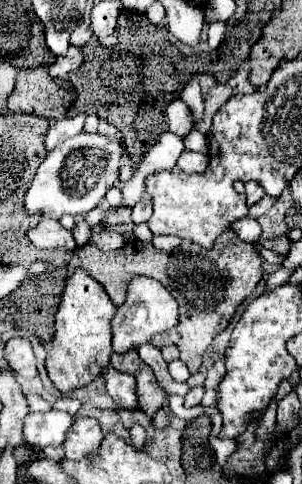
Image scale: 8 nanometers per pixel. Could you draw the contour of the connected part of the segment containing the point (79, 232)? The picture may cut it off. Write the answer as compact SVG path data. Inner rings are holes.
M83 217L75 219L75 229L73 229L73 239L75 239L75 249L83 249L89 239L91 239L91 227L83 221Z

